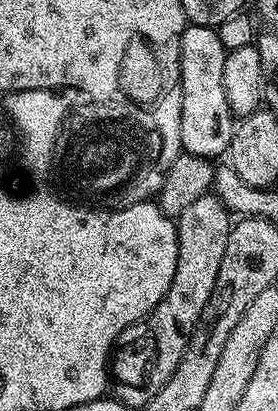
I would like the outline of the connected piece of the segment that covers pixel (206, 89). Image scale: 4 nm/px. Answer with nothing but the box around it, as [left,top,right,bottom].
[179,25,237,160]

